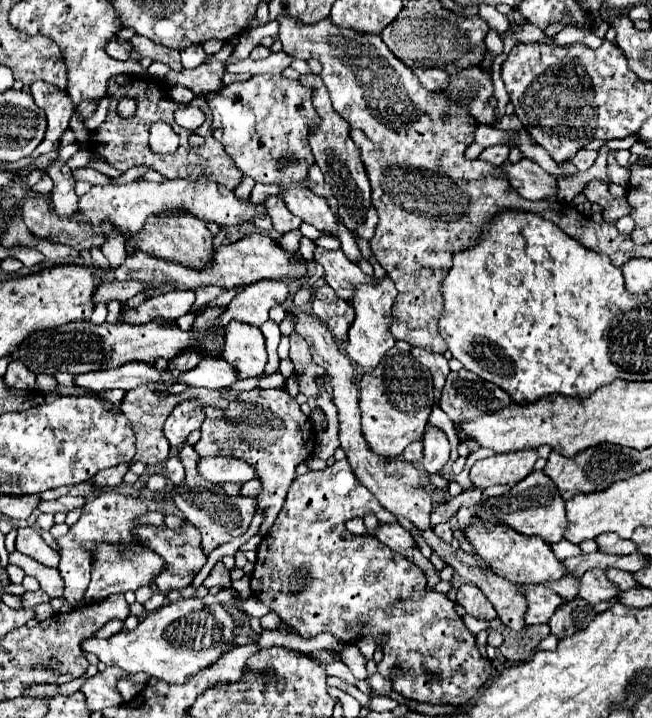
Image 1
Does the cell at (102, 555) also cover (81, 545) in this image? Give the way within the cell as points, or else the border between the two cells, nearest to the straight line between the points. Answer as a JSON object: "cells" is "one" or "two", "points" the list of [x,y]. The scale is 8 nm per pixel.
{"cells":"two","points":[[84,603],[84,597],[91,579],[92,549],[96,545],[100,545],[100,543],[122,545],[123,548],[137,547]]}

